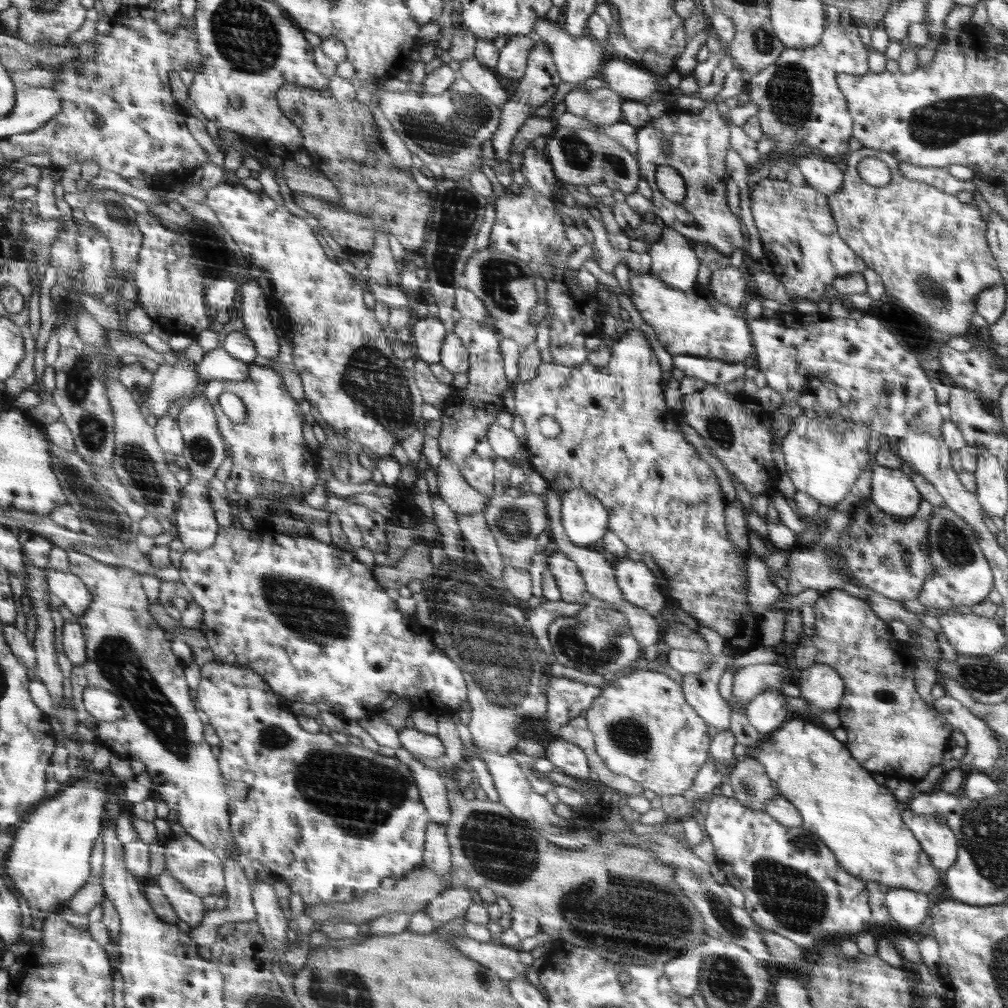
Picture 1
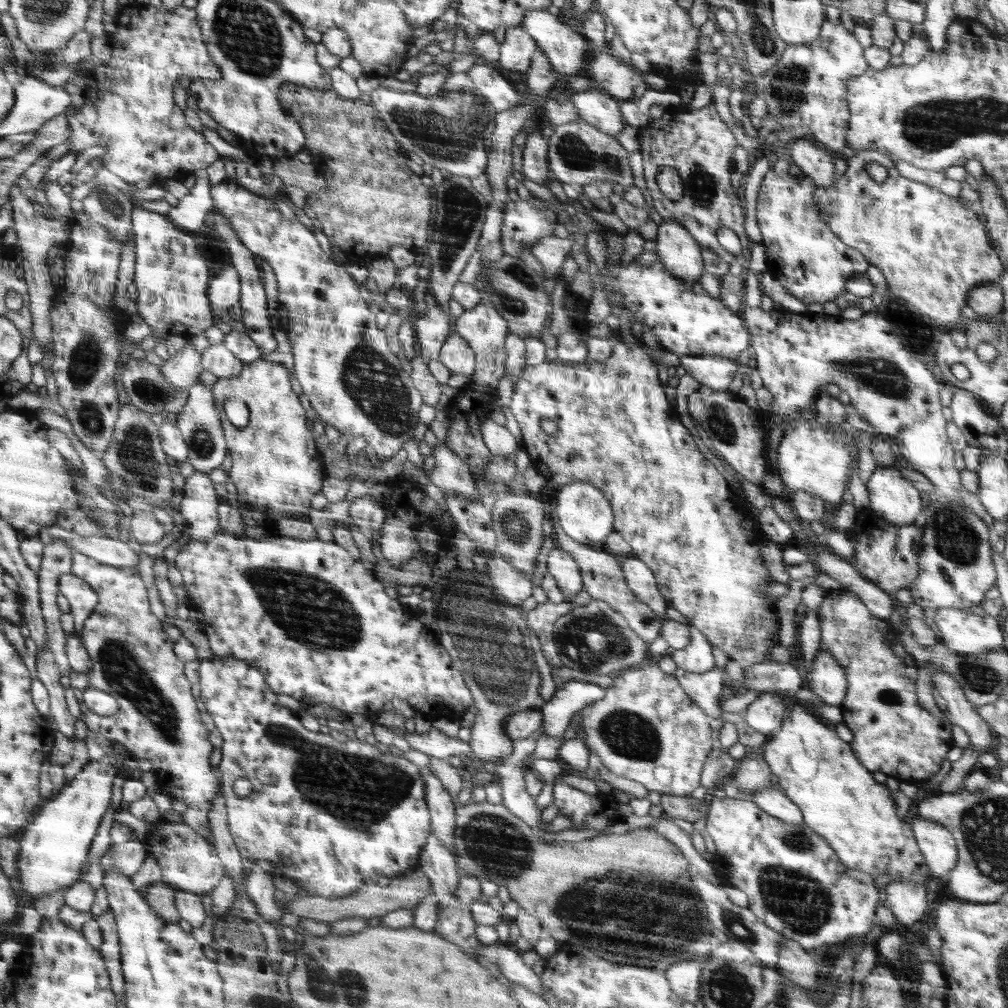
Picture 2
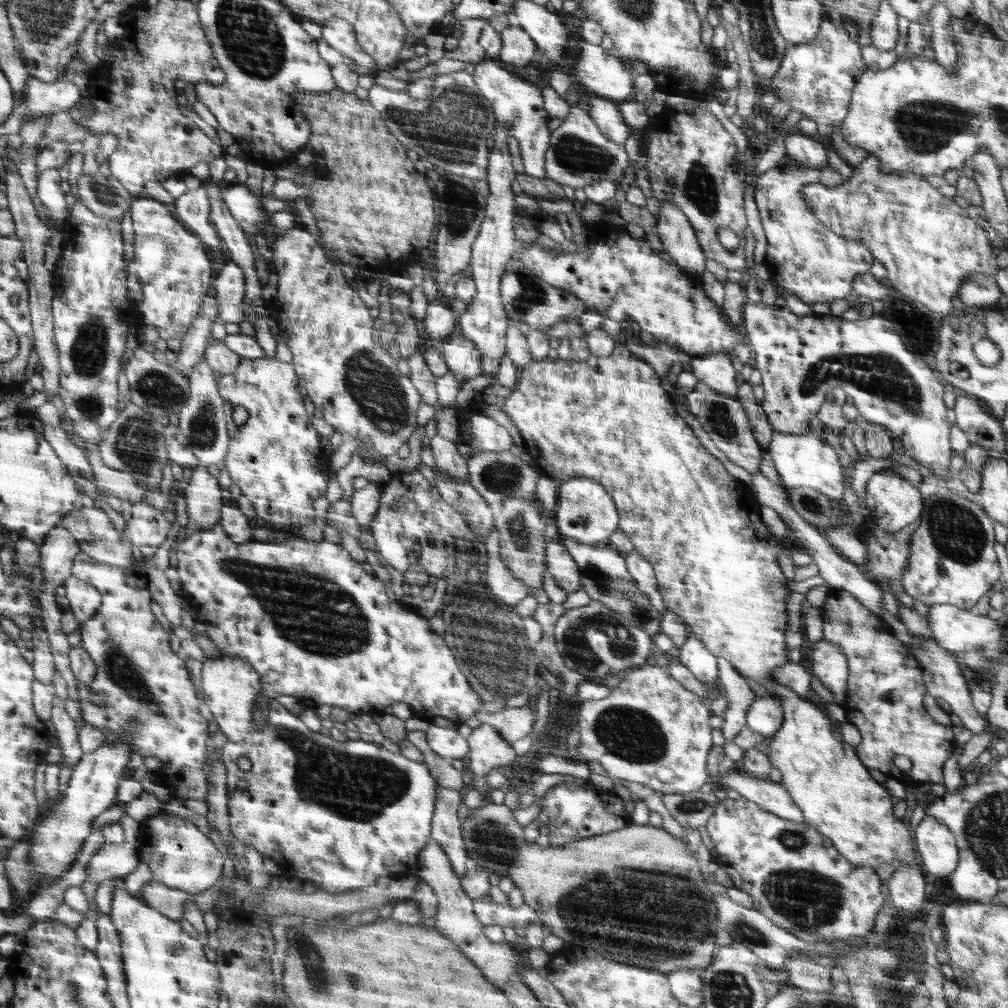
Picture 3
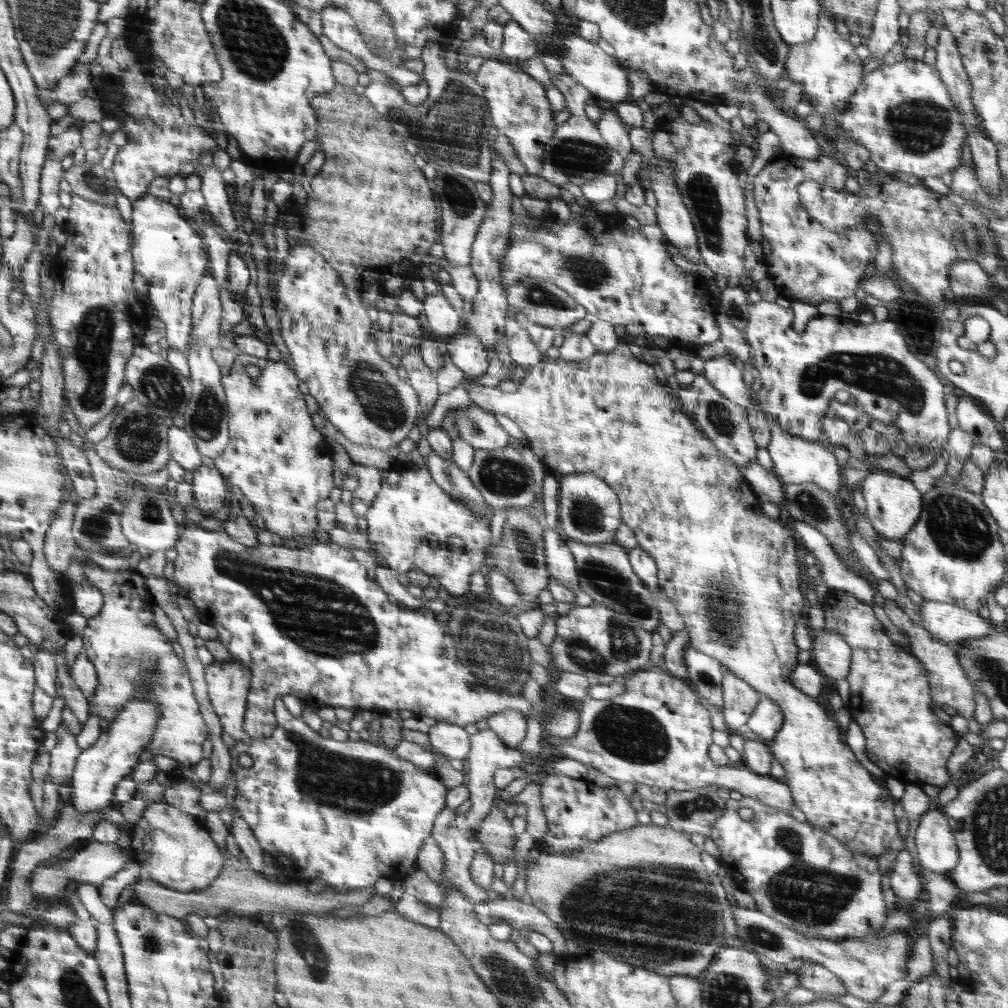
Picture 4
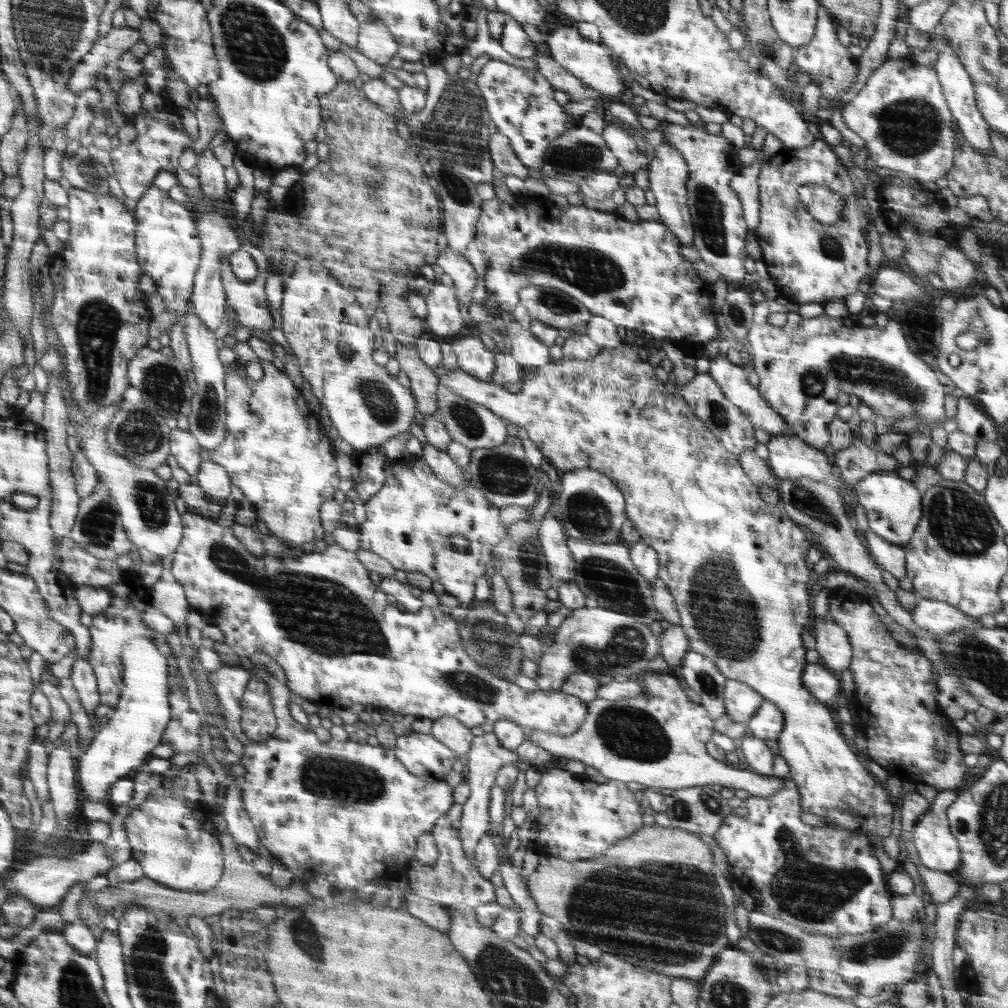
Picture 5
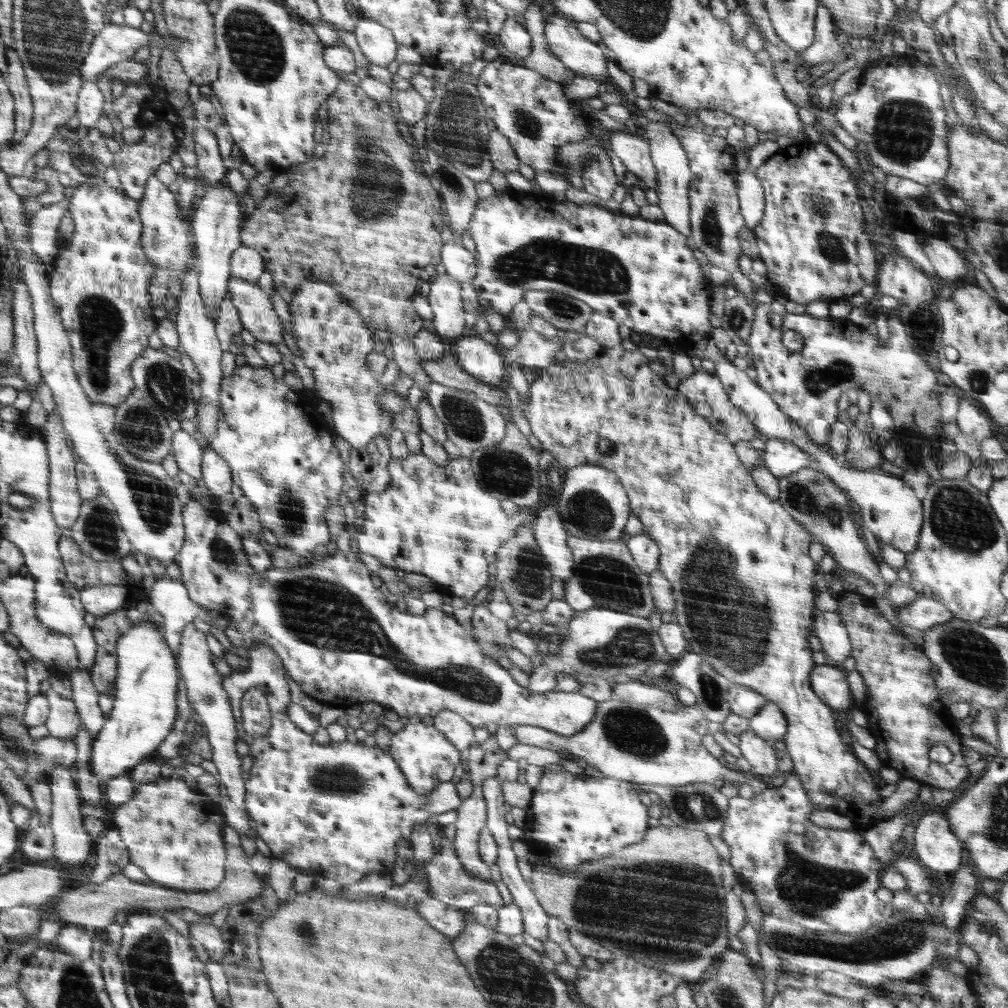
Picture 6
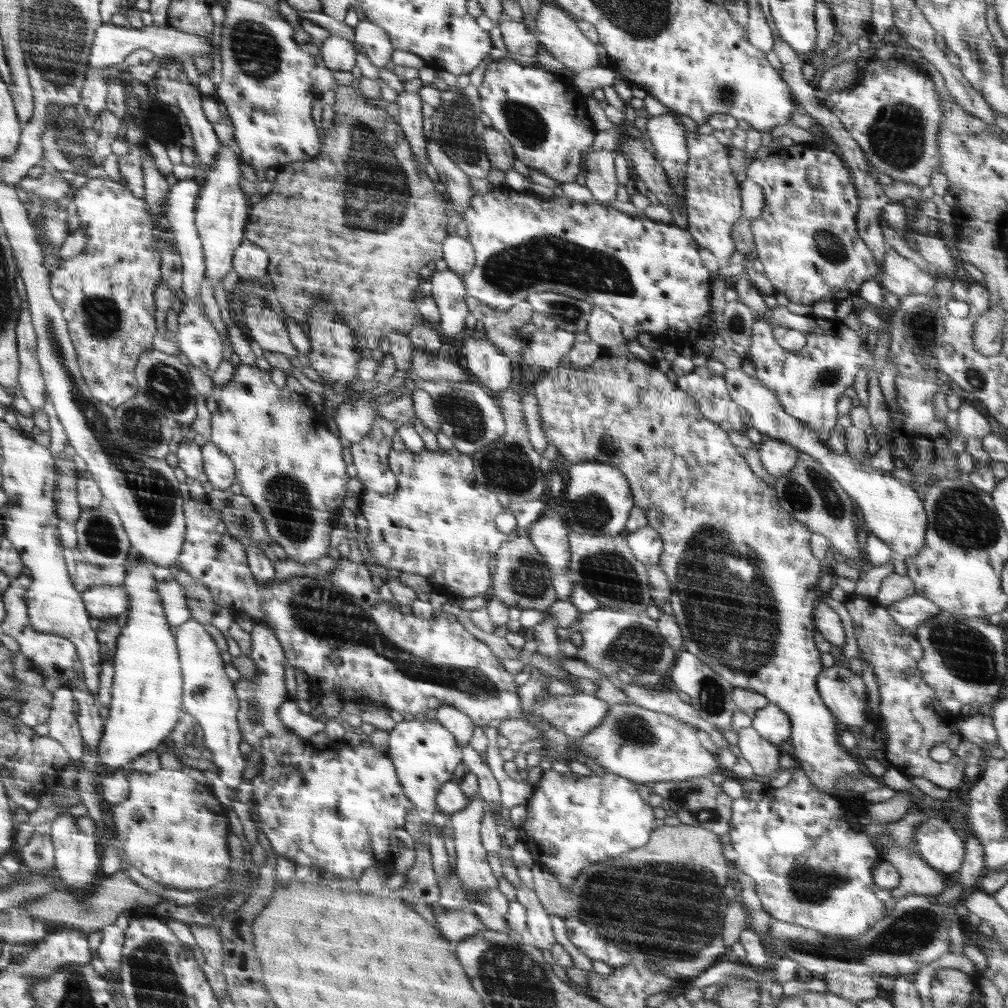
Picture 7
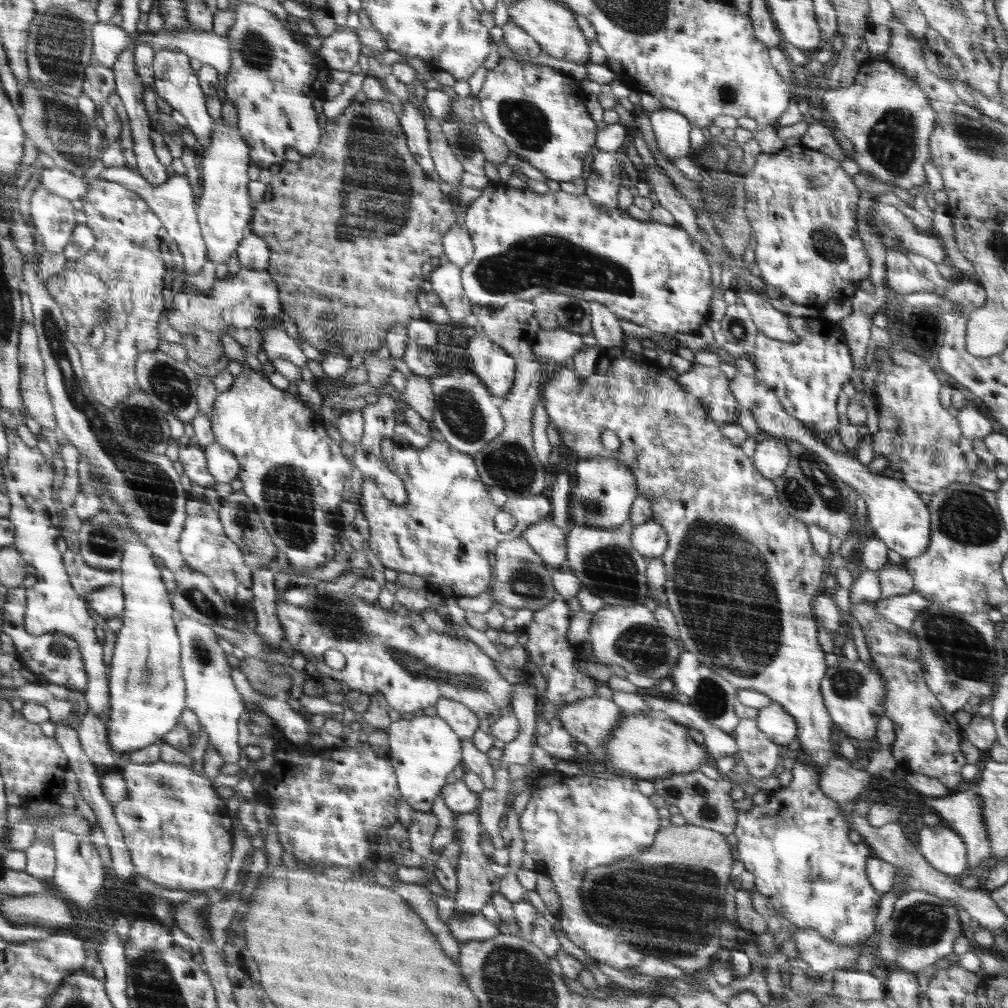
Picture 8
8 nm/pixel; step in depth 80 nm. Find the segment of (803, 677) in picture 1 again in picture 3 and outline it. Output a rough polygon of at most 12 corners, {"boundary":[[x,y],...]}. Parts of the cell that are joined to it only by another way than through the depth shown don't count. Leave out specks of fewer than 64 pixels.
{"boundary":[[822,639],[813,647],[810,672],[847,697],[849,671],[843,650]]}

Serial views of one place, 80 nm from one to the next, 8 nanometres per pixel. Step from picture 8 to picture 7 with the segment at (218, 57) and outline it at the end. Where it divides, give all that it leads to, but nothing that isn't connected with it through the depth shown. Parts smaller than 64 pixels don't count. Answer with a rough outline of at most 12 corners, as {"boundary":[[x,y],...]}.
{"boundary":[[103,23],[89,68],[124,66],[138,48],[157,59],[212,54],[211,39],[169,26]]}

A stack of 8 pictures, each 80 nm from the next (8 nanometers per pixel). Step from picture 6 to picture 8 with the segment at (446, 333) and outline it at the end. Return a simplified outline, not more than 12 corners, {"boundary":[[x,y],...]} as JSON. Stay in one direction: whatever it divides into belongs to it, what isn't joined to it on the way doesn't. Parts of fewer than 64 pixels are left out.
{"boundary":[[448,262],[429,275],[449,322],[464,325],[472,313],[461,269]]}

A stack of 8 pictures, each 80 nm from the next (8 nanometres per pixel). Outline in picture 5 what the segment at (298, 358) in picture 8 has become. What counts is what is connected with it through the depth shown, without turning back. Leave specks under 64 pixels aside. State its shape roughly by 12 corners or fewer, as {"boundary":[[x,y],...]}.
{"boundary":[[227,258],[220,273],[227,304],[240,326],[274,329],[265,294],[265,275],[244,282]]}

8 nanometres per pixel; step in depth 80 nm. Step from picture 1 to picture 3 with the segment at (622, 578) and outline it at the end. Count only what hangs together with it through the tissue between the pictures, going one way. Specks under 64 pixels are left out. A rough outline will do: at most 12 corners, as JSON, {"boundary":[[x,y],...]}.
{"boundary":[[636,549],[625,555],[636,586],[663,616],[665,606],[652,565]]}

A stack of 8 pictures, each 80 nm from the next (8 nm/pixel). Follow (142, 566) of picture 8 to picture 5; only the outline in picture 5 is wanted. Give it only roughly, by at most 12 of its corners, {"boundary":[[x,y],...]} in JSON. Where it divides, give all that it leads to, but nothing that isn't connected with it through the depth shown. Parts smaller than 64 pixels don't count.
{"boundary":[[125,644],[114,716],[76,758],[81,804],[107,802],[172,720],[167,657]]}

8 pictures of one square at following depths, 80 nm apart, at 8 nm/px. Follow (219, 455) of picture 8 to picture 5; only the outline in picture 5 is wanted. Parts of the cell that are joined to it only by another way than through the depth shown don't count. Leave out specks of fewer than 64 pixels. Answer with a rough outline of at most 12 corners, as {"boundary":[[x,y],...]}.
{"boundary":[[202,460],[195,475],[216,502],[230,495],[232,483],[223,465]]}

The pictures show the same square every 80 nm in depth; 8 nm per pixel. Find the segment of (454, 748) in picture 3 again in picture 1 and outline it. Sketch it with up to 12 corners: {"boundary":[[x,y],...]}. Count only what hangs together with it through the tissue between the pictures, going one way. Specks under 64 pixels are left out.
{"boundary":[[404,728],[402,747],[415,757],[438,758],[446,747],[437,735]]}

